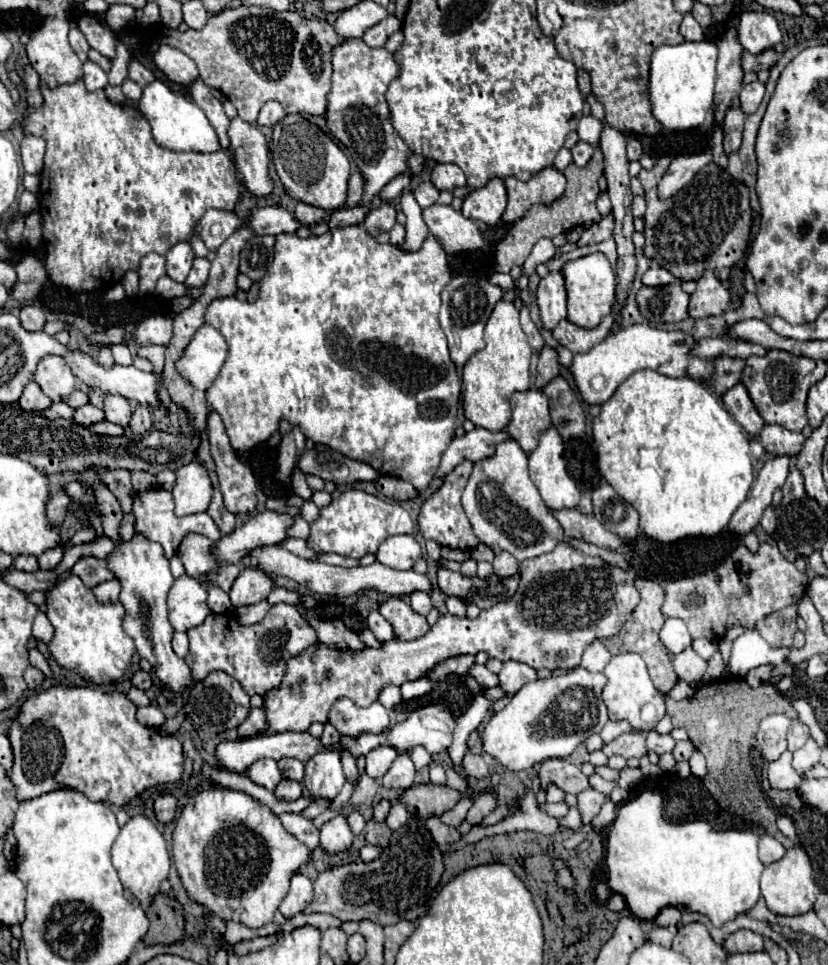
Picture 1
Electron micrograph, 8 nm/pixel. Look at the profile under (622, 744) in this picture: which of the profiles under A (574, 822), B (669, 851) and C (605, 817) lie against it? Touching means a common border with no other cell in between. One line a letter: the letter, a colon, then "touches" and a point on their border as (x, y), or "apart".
A: apart
B: apart
C: apart

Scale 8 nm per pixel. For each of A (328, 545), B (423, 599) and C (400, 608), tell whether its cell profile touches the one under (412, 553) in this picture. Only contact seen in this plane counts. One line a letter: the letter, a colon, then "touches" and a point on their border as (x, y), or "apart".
A: touches (392, 535)
B: apart
C: apart

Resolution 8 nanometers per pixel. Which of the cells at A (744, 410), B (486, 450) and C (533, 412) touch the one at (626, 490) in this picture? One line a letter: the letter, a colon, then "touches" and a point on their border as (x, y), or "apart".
A: touches (731, 416)
B: apart
C: apart

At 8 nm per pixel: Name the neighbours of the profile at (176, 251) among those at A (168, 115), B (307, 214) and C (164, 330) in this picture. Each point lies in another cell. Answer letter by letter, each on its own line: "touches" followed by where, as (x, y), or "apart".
A: apart
B: apart
C: apart

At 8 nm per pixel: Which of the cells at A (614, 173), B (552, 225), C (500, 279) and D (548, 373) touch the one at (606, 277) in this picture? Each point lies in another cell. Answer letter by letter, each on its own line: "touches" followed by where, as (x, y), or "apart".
A: touches (616, 289)
B: apart
C: apart
D: apart

